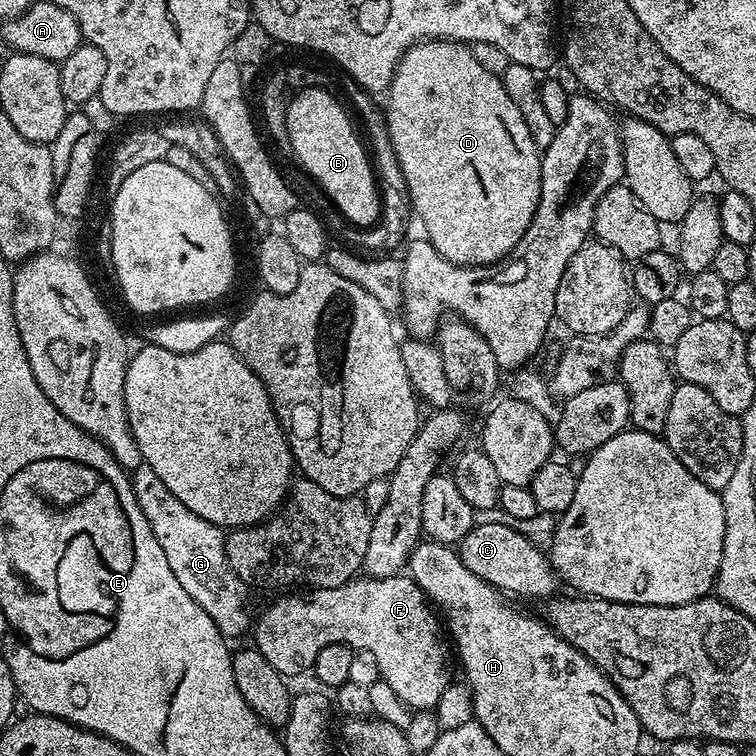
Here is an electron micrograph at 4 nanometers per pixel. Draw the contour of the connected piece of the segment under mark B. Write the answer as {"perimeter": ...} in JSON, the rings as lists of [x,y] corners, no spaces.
{"perimeter":[[[324,88],[297,91],[287,101],[286,130],[290,142],[296,144],[298,158],[304,160],[312,179],[320,185],[344,220],[352,226],[371,226],[381,219],[381,193],[370,156],[365,141],[358,135],[353,117],[348,117],[344,113],[345,105],[340,105],[328,92]]]}

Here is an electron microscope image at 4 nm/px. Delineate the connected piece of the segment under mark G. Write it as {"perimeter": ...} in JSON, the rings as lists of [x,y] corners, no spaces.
{"perimeter":[[[142,462],[139,467],[133,469],[130,479],[134,498],[138,502],[142,514],[146,514],[146,522],[150,522],[150,530],[154,530],[154,538],[158,538],[158,546],[162,546],[162,554],[166,554],[166,563],[170,565],[170,571],[174,573],[174,578],[178,578],[182,590],[186,590],[186,594],[190,594],[190,598],[194,598],[194,602],[198,602],[198,606],[202,606],[202,610],[206,610],[206,614],[210,614],[214,626],[218,626],[218,630],[226,638],[240,636],[244,631],[247,633],[254,624],[253,614],[251,616],[248,613],[250,588],[249,585],[242,582],[242,578],[238,578],[238,574],[234,574],[234,570],[228,565],[224,549],[225,529],[218,527],[217,524],[206,522],[206,518],[198,518],[198,514],[194,514],[194,510],[190,510],[190,506],[178,502],[178,498],[174,498],[174,494],[170,494],[170,489],[163,484],[162,478],[154,473],[148,464]]]}

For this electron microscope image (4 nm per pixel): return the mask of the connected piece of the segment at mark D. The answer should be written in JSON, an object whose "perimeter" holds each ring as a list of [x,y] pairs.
{"perimeter":[[[429,38],[412,45],[404,51],[400,65],[396,67],[396,73],[392,83],[386,89],[388,96],[388,108],[386,104],[386,119],[388,121],[388,133],[390,142],[394,146],[394,154],[400,163],[402,177],[408,187],[408,198],[411,211],[424,223],[423,235],[438,250],[442,258],[446,258],[451,264],[465,266],[479,266],[481,264],[494,264],[512,255],[512,248],[518,246],[522,234],[526,234],[526,226],[536,216],[538,210],[538,198],[540,197],[540,157],[541,149],[536,147],[534,138],[530,138],[530,129],[527,128],[522,113],[518,106],[510,102],[510,94],[506,94],[506,86],[501,77],[490,74],[474,58],[471,47],[467,43],[458,40],[438,40]]]}

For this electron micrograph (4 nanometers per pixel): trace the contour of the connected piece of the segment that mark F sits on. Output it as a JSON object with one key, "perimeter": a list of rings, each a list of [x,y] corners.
{"perimeter":[[[406,574],[399,576],[391,576],[390,578],[378,579],[376,577],[358,576],[354,580],[350,580],[347,584],[343,584],[342,587],[328,587],[306,590],[303,592],[292,592],[286,595],[284,598],[278,599],[274,604],[270,605],[262,614],[258,616],[255,621],[252,635],[254,634],[254,646],[259,650],[267,662],[274,666],[274,670],[278,670],[281,676],[285,678],[293,678],[304,671],[308,672],[314,665],[314,662],[320,654],[320,651],[326,646],[330,646],[332,643],[347,644],[353,651],[368,652],[375,660],[380,673],[379,677],[387,682],[387,685],[394,690],[394,694],[398,698],[402,699],[402,702],[412,709],[413,711],[429,711],[435,709],[438,699],[442,696],[446,686],[452,683],[452,652],[449,645],[442,640],[440,634],[440,628],[442,632],[442,624],[437,618],[432,615],[433,609],[429,602],[427,595],[421,590],[420,587],[412,580],[412,578]]]}

